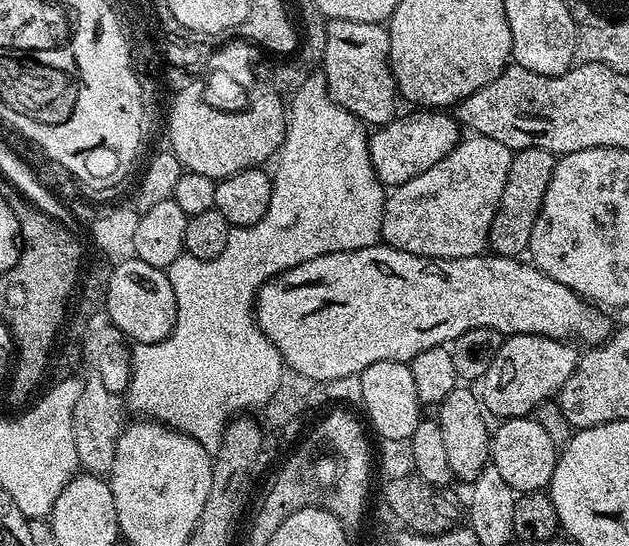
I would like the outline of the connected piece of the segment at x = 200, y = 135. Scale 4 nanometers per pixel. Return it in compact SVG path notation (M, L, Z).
M195 82L184 95L180 95L174 111L167 114L169 121L168 147L179 158L182 169L195 174L207 174L207 178L219 181L231 174L239 174L239 170L247 170L264 165L264 160L272 161L281 151L281 143L285 140L285 125L287 123L287 104L276 96L278 93L265 92L257 101L255 99L241 112L220 112L201 97L202 85Z

